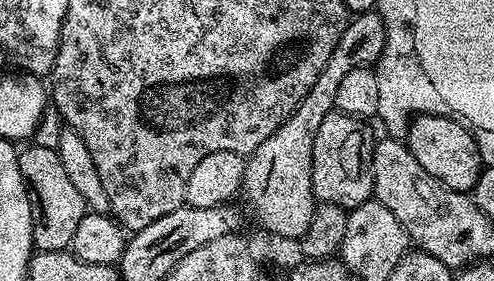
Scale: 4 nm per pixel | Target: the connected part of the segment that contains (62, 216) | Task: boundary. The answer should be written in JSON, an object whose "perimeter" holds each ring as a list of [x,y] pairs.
{"perimeter":[[[27,144],[19,152],[18,163],[20,175],[29,189],[34,207],[34,248],[38,251],[56,251],[61,253],[69,250],[72,235],[80,219],[88,212],[84,199],[80,199],[80,191],[68,180],[64,167],[60,164],[57,149]]]}

